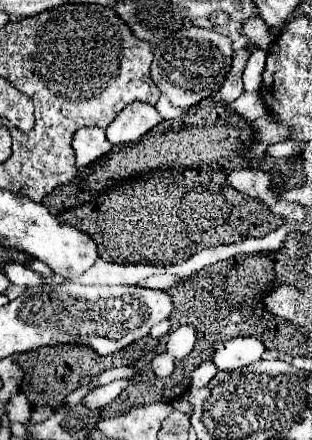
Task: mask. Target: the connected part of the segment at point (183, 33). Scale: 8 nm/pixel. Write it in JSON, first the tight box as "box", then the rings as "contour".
{"box":[151,26,233,108],"contour":[[[199,26],[183,28],[177,30],[171,38],[165,38],[155,48],[151,78],[157,84],[157,88],[171,100],[173,106],[189,108],[205,98],[215,96],[221,90],[225,76],[231,70],[231,58],[233,58],[231,38]]]}

